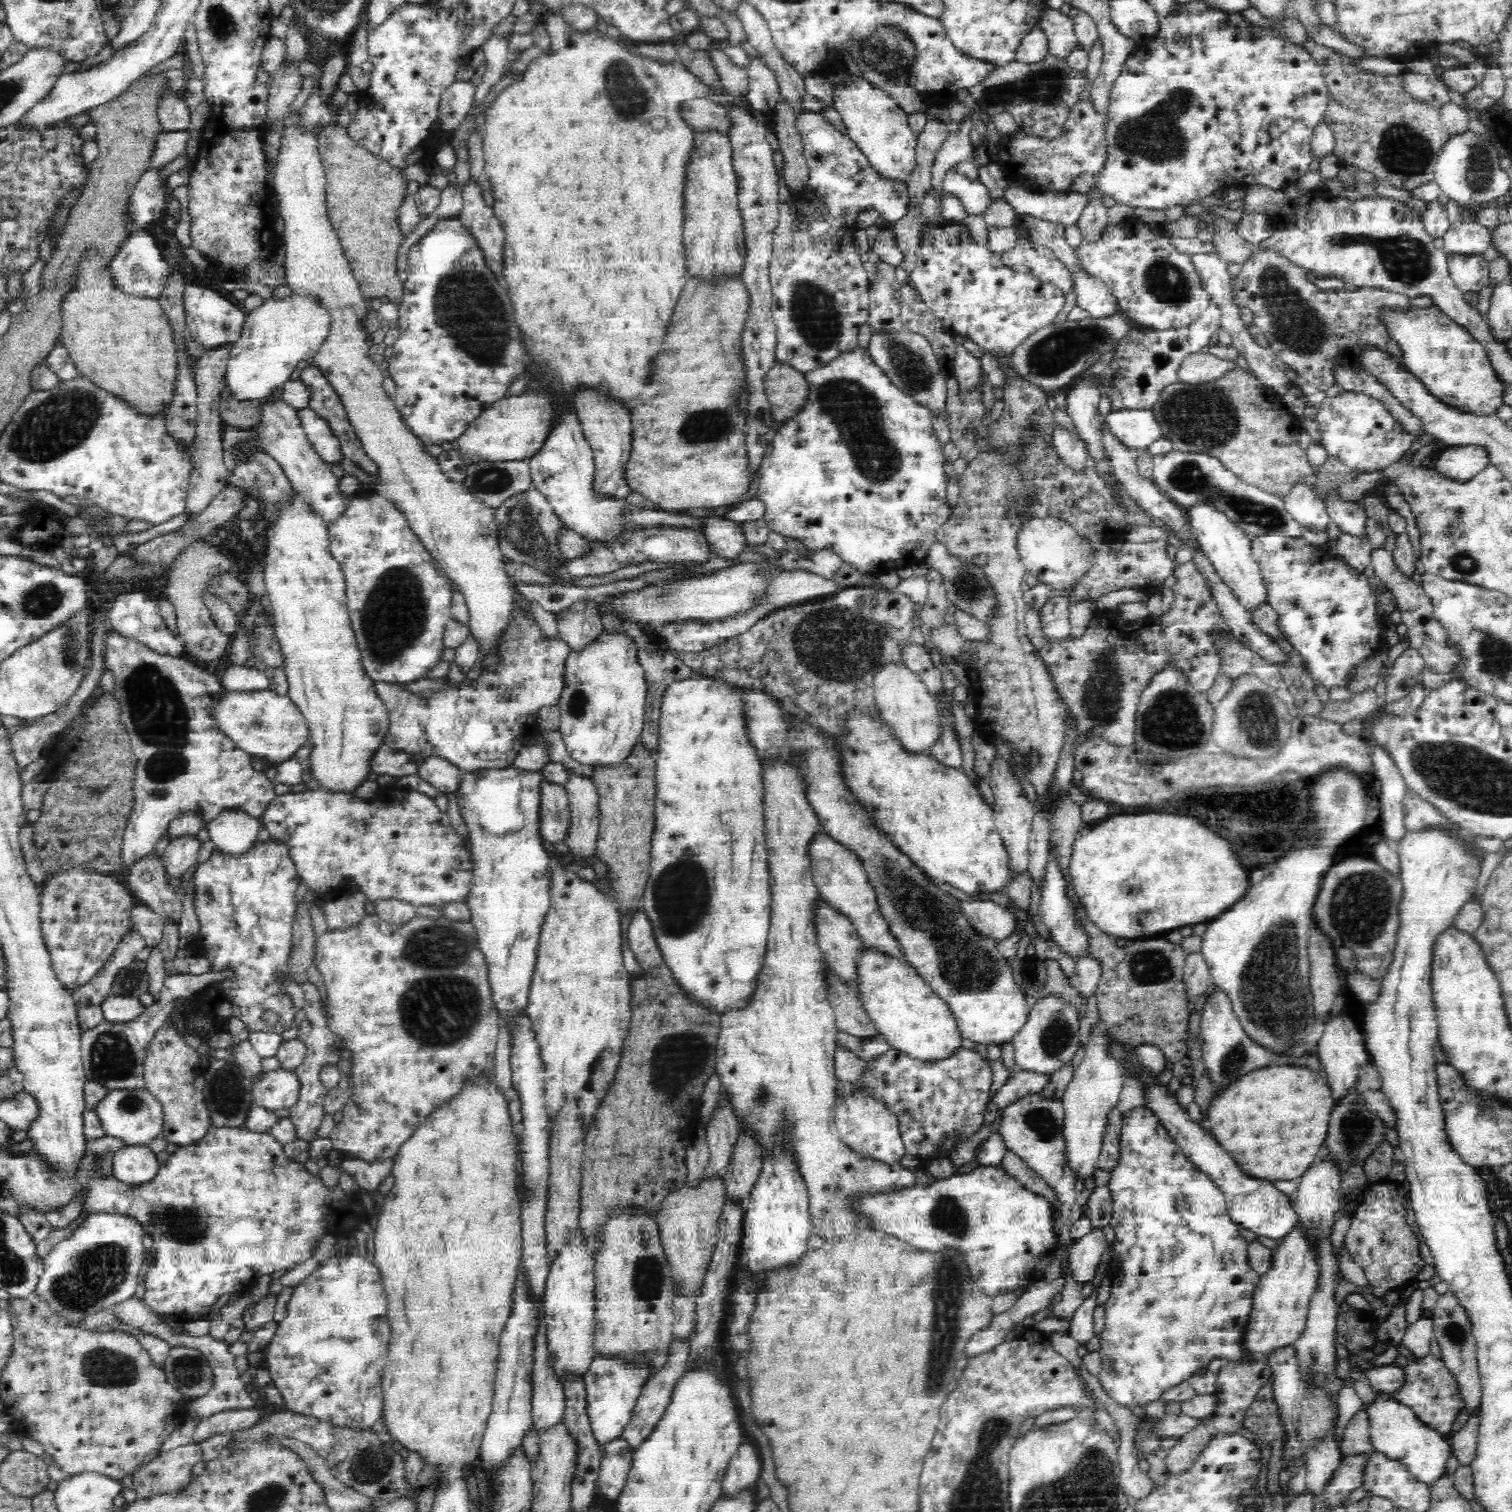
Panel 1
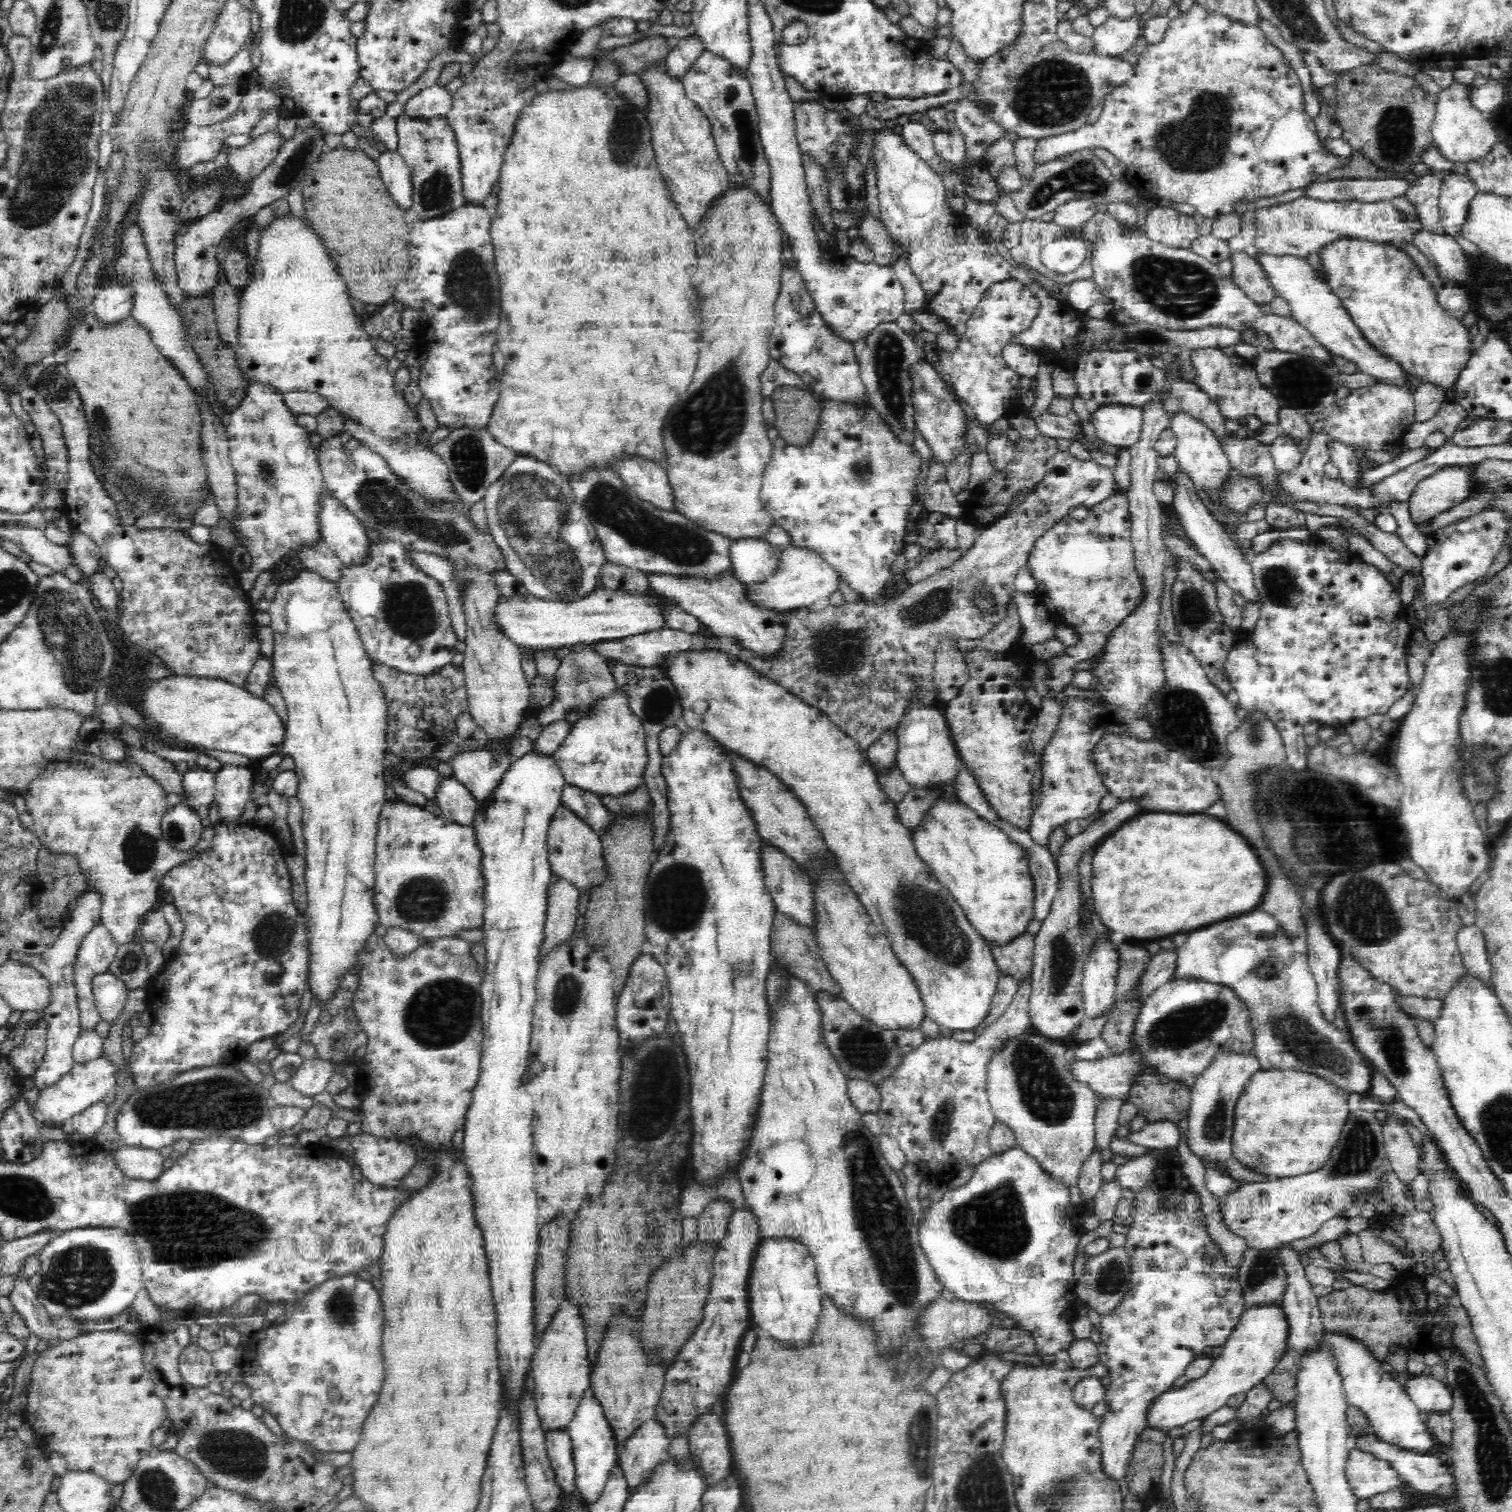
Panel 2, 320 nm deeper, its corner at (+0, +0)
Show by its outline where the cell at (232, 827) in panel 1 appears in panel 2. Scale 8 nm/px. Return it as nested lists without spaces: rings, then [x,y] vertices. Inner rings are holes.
[[[221,764],[215,773],[215,805],[223,822],[234,822],[244,814],[253,783],[251,772],[246,765]]]

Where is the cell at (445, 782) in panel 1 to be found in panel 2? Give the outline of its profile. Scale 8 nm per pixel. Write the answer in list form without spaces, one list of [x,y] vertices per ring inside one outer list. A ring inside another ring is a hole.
[[[442,777],[435,788],[435,800],[444,817],[461,825],[470,825],[473,821],[478,803],[458,779]]]

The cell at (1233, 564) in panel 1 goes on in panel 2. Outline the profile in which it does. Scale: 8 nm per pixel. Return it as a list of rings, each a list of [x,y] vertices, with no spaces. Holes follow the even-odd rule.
[[[1178,414],[1171,421],[1171,430],[1176,437],[1176,448],[1173,452],[1173,456],[1176,457],[1178,462],[1178,469],[1181,470],[1194,484],[1194,488],[1198,491],[1204,492],[1208,496],[1208,500],[1212,502],[1212,512],[1220,514],[1220,522],[1225,529],[1225,534],[1232,536],[1228,530],[1230,528],[1238,528],[1243,523],[1245,517],[1242,516],[1240,511],[1234,511],[1232,507],[1228,507],[1227,502],[1223,502],[1223,495],[1225,494],[1225,488],[1230,484],[1230,478],[1232,478],[1232,470],[1230,461],[1226,456],[1222,445],[1219,443],[1218,437],[1194,419],[1184,414]]]

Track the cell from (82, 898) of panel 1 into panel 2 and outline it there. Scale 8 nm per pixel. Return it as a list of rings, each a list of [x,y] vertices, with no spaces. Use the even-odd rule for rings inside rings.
[[[101,922],[96,923],[82,938],[77,948],[74,965],[74,985],[77,992],[77,1003],[80,1007],[80,1026],[81,1029],[95,1028],[101,1019],[97,1006],[95,1005],[92,985],[94,980],[106,972],[109,972],[110,964],[114,960],[117,948],[111,932]]]

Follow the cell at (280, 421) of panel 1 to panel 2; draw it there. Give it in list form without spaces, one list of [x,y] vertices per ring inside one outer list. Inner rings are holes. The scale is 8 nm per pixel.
[[[326,484],[318,498],[317,527],[326,541],[344,564],[361,563],[367,555],[369,543],[362,521],[337,500]]]

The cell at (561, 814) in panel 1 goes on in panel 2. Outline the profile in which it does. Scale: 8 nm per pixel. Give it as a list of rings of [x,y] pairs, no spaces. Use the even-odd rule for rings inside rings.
[[[562,804],[556,809],[549,824],[547,848],[553,874],[572,881],[581,892],[592,890],[591,886],[604,878],[604,859],[599,834],[572,812],[572,809]]]

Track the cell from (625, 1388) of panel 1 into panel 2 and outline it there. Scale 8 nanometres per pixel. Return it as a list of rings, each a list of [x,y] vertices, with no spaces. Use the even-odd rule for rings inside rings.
[[[590,1387],[584,1391],[575,1415],[566,1429],[571,1437],[573,1447],[575,1492],[584,1504],[591,1505],[600,1498],[610,1469],[616,1465],[619,1456],[619,1440],[614,1435],[612,1425],[608,1423],[600,1401],[596,1399],[596,1395]]]

